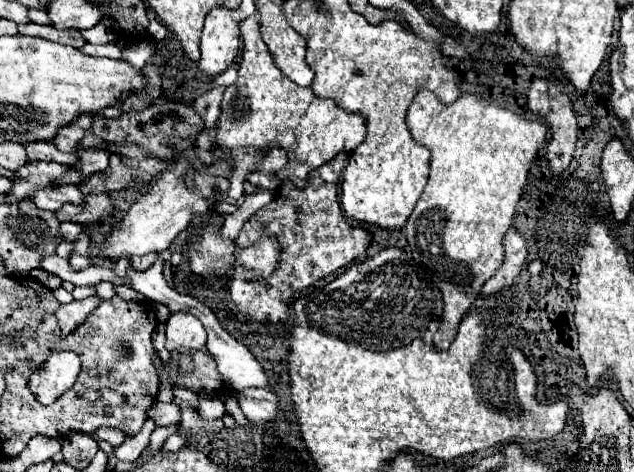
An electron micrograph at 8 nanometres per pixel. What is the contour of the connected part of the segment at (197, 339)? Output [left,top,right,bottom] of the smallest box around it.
[166,311,206,351]

